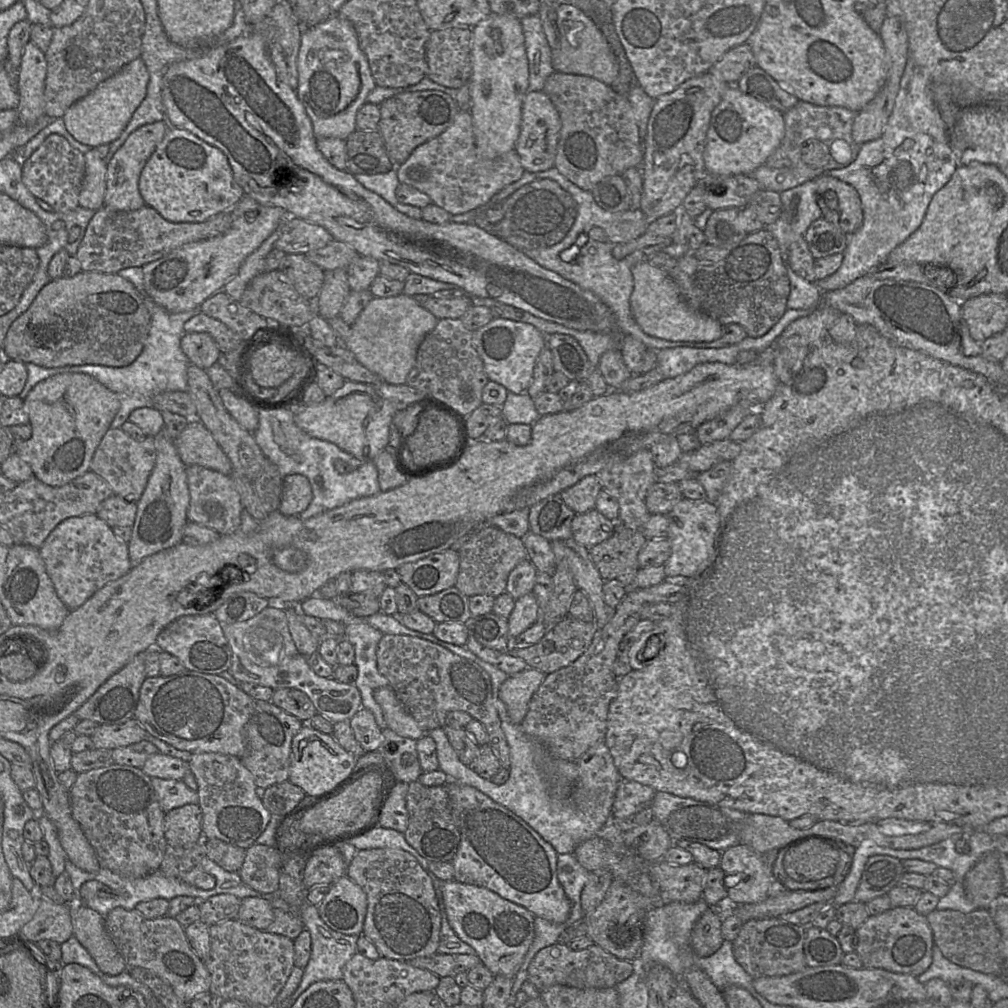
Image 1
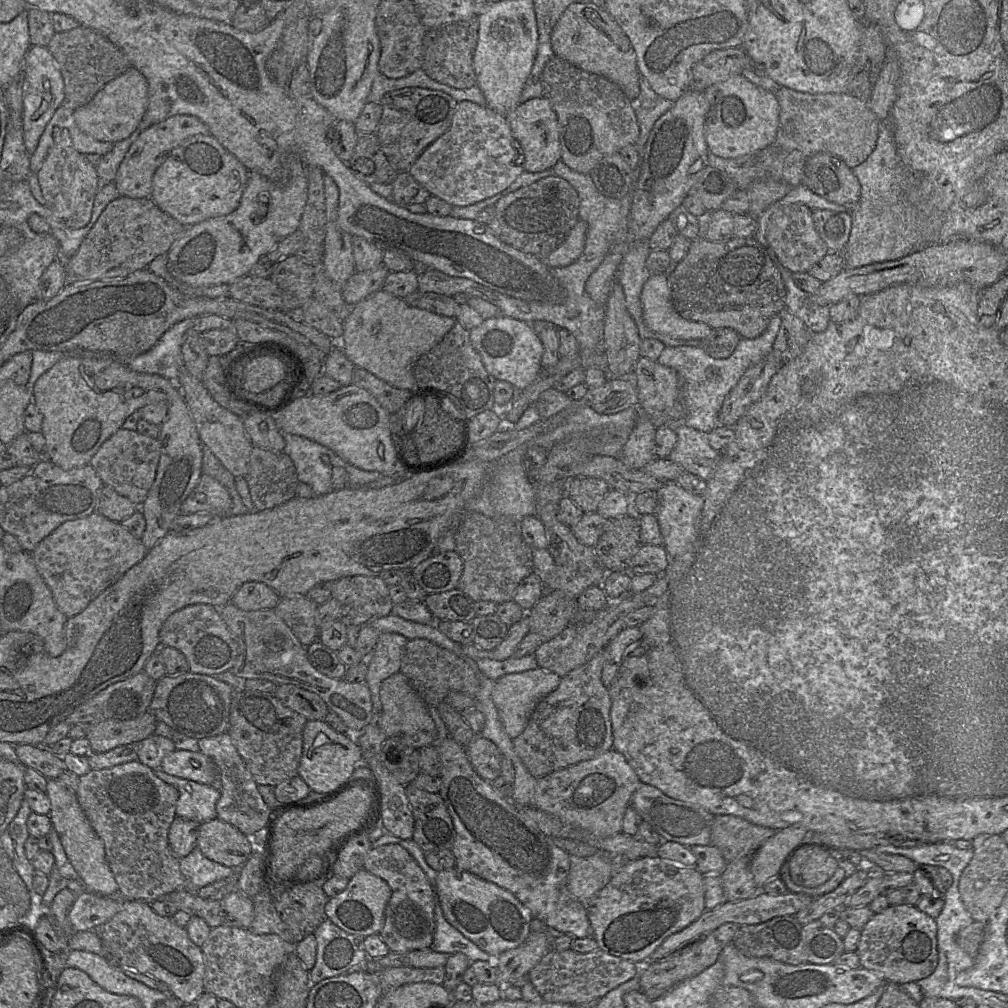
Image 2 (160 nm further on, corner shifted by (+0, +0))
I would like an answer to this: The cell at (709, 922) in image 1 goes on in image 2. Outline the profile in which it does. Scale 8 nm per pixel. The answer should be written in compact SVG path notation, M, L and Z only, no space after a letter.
M710 932L690 943L679 952L673 953L662 960L649 961L641 965L639 970L640 990L650 1000L660 997L676 984L701 973L714 964L719 958L722 948L723 944L716 938L715 933Z

